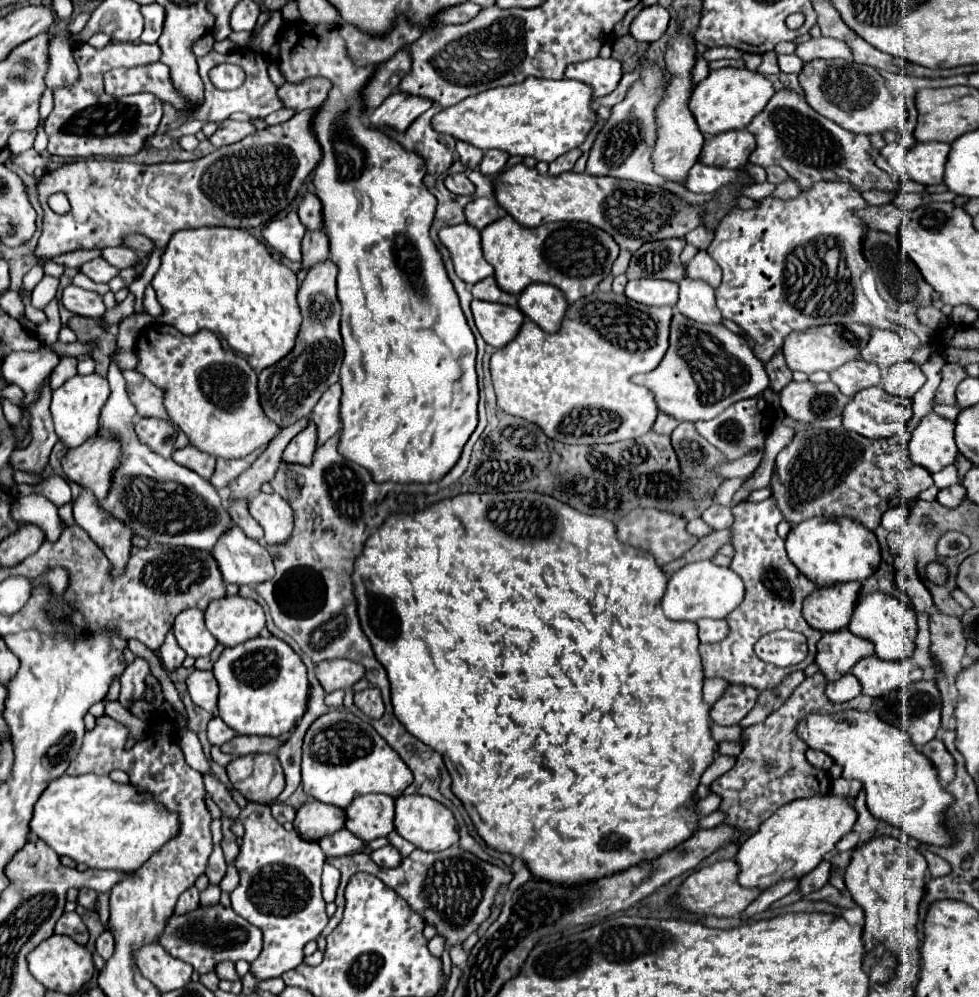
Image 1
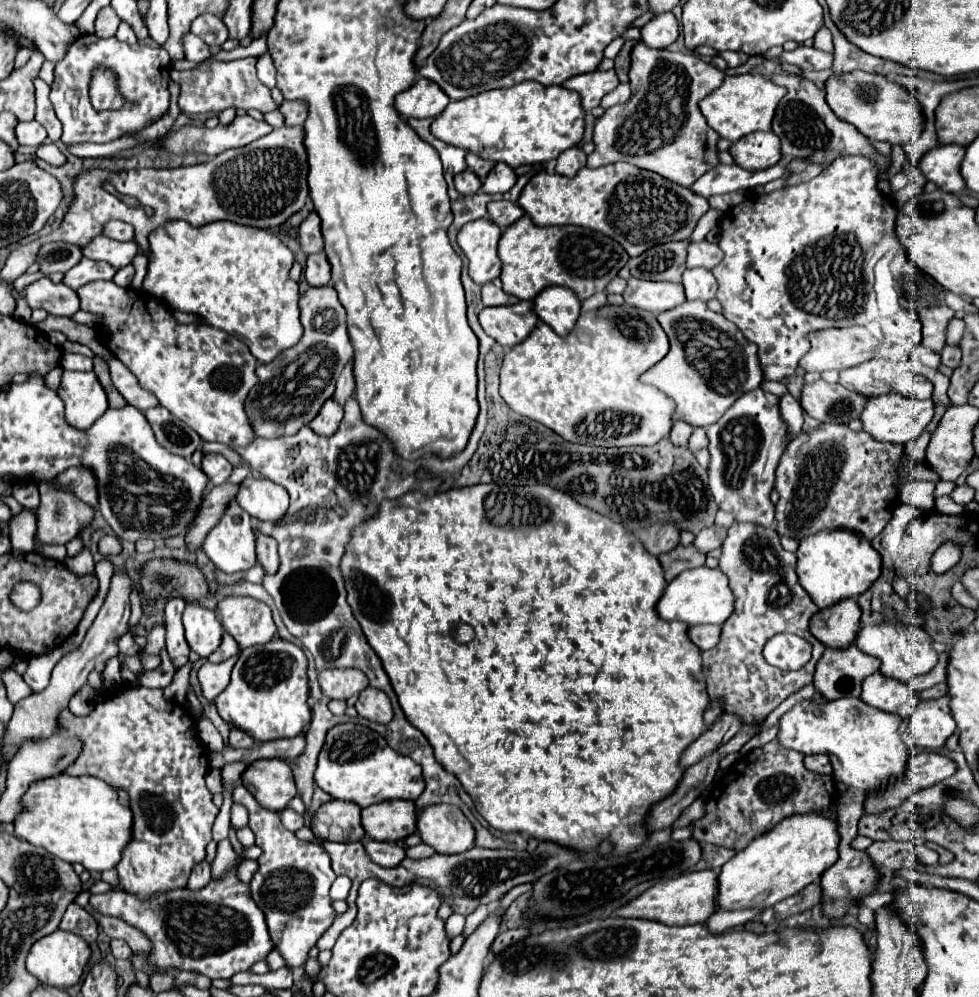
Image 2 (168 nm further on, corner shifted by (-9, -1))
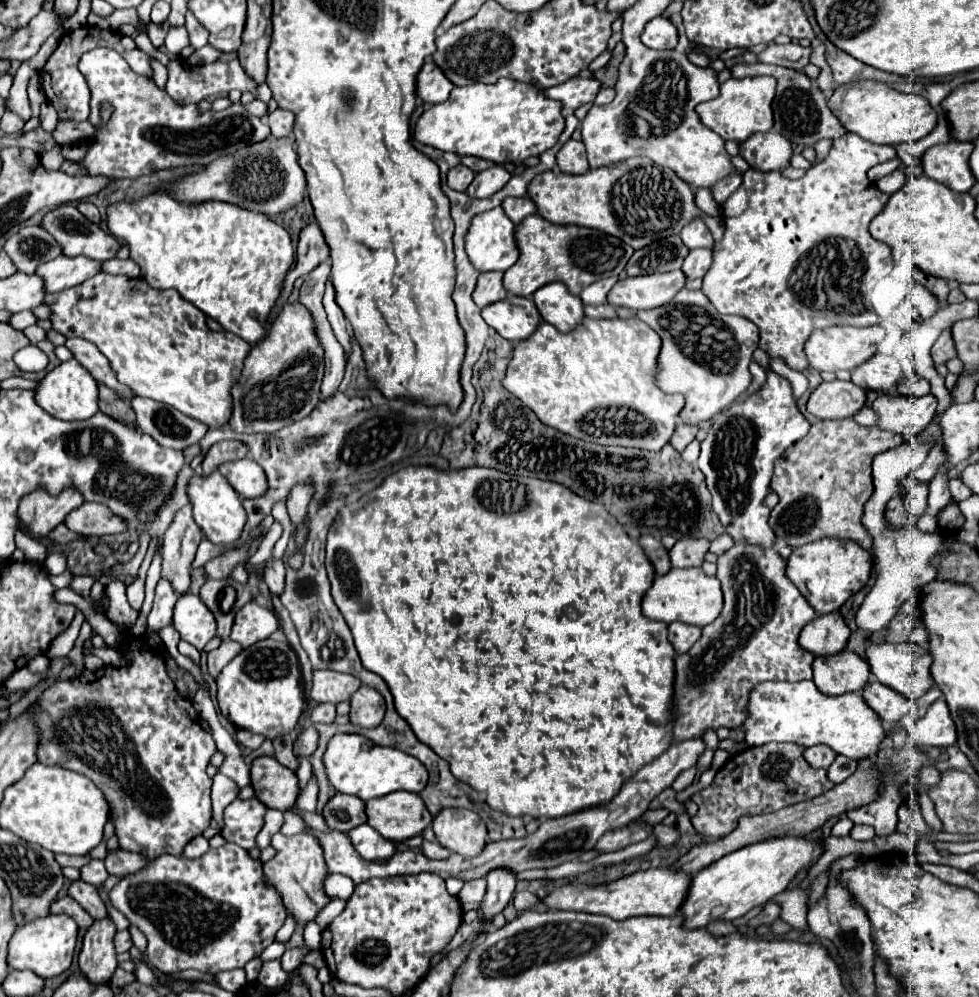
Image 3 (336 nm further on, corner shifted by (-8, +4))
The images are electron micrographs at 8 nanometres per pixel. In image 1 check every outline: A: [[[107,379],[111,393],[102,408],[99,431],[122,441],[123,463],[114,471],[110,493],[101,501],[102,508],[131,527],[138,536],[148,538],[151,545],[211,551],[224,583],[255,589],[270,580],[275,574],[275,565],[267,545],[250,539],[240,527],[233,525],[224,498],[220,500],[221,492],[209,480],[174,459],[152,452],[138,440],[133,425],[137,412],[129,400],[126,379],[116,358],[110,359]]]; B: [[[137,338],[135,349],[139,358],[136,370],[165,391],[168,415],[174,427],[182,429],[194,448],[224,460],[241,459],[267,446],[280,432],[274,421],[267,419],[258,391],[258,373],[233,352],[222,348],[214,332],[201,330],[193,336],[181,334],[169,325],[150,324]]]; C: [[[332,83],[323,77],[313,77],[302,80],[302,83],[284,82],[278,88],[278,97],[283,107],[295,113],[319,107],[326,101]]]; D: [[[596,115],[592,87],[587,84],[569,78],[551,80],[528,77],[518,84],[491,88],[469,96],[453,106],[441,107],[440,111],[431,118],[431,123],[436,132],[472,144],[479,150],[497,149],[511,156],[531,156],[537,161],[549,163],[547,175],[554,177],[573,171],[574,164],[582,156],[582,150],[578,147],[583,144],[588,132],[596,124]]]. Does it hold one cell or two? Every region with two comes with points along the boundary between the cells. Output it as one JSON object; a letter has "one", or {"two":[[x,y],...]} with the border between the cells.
{"A":{"two":[[233,527],[230,527],[217,540],[211,550]]},"B":"one","C":"one","D":{"two":[[577,148],[574,147],[548,162]]}}

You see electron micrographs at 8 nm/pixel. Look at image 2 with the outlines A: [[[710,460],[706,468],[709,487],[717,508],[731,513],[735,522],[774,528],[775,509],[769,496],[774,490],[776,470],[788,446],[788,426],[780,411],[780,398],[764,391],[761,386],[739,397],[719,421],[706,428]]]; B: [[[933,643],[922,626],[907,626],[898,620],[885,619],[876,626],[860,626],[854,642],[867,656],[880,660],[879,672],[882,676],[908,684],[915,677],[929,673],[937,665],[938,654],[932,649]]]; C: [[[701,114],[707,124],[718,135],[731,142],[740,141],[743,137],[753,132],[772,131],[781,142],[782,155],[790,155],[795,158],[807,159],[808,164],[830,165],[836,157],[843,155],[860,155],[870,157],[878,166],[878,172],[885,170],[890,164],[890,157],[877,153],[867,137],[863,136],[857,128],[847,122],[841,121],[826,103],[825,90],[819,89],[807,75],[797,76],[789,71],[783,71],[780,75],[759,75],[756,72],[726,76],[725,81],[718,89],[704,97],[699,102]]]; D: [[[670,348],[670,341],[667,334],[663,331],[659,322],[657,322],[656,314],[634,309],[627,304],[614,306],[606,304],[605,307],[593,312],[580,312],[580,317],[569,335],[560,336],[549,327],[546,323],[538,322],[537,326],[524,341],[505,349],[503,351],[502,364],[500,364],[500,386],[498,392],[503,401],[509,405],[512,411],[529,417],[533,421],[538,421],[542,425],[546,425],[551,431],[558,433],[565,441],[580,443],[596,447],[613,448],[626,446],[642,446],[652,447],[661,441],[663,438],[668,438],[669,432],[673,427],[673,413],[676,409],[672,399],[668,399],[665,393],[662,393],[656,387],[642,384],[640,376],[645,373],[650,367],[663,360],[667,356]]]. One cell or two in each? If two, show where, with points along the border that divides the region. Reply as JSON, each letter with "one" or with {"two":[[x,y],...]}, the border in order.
{"A":"one","B":"one","C":{"two":[[764,76],[785,89],[785,93],[779,100],[771,121],[772,130]]},"D":"one"}

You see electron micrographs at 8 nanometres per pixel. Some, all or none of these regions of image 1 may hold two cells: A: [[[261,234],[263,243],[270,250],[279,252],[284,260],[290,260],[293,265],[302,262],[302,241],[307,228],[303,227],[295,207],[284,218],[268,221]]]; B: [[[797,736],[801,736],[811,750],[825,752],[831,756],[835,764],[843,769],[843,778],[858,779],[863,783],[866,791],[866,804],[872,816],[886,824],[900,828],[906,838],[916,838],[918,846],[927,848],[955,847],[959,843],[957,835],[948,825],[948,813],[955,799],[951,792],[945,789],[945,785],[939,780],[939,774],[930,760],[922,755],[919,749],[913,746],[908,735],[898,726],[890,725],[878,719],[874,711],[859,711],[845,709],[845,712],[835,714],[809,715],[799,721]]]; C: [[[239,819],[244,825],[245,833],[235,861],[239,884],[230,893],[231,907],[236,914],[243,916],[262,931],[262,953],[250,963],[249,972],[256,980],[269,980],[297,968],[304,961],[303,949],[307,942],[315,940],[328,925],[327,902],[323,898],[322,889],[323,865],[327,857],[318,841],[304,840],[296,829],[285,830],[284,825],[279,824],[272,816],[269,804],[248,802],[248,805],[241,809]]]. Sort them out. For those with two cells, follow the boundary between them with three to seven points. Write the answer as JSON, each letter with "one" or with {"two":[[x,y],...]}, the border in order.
{"A":"one","B":"one","C":"one"}

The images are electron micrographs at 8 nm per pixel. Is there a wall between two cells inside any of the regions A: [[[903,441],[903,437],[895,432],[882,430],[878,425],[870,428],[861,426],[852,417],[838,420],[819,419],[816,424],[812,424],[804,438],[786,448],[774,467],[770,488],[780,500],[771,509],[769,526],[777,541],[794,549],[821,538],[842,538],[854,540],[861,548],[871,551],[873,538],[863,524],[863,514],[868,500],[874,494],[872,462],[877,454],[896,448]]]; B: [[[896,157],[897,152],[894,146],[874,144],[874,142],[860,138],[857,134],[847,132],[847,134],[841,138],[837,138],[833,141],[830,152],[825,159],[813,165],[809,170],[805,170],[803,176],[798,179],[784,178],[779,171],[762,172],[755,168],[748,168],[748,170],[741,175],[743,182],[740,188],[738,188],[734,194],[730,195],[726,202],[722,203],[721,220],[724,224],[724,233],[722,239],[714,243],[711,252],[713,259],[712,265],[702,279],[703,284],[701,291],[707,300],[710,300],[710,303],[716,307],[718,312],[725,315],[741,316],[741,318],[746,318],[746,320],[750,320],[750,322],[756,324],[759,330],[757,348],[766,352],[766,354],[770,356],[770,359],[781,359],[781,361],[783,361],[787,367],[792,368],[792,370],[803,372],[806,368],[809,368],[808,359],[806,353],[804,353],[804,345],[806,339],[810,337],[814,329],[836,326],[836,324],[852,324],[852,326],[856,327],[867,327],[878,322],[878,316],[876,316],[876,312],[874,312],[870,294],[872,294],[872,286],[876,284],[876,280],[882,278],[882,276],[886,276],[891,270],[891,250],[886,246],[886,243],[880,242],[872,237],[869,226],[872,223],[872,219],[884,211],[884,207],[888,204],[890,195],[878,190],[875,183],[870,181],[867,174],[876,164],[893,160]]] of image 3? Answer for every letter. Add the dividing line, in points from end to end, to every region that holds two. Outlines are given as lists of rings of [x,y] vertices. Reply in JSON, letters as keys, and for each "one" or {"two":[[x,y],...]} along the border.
{"A":"one","B":"one"}

